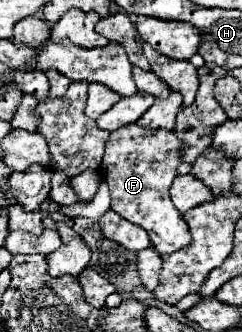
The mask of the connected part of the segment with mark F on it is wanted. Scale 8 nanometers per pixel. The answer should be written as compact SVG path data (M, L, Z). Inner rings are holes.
M136 122L126 124L114 132L106 142L102 160L104 180L112 194L112 210L122 218L146 228L152 246L164 256L190 244L192 234L184 216L170 200L170 186L182 164L182 142L174 130L144 128Z

